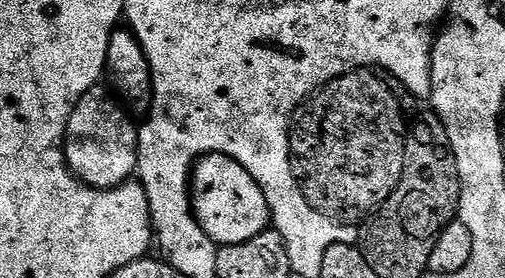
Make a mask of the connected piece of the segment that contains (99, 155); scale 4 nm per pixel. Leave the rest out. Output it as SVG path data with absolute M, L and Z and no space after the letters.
M103 85L92 87L87 91L73 110L68 123L65 138L65 161L69 170L89 187L98 187L101 191L109 191L120 183L128 183L134 178L137 169L137 133L138 124L133 123L125 113L126 108L116 99L116 96Z

